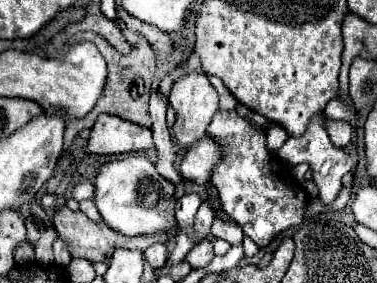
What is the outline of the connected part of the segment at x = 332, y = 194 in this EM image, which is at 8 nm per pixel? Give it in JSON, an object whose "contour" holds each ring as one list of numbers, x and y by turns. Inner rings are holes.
{"contour":[[321,112,321,114,315,114,315,116,311,118,309,128,305,130,303,136,289,138,289,140,277,150,277,156,279,156,281,162,285,162,285,164,289,164,289,166,297,166,297,164,301,164,301,162,307,162,307,164,309,164,309,168,311,168,311,172,313,172,313,182,315,182,317,188,319,188,319,200,321,200,323,204,331,204,331,202,337,198,337,194,339,194,339,190,341,190,341,186,343,186,343,184,341,184,341,178,343,178,347,172,351,172,351,168,353,168,351,156,349,156,345,150,335,148,335,146,331,144,329,134,327,134,327,130,325,130,325,114,323,114,323,112]]}

